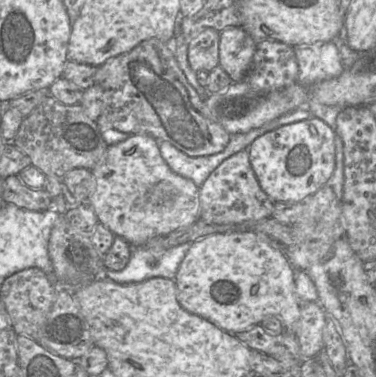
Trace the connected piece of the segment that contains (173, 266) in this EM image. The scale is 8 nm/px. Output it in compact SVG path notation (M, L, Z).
M155 237L141 246L132 247L126 267L120 271L107 269L105 276L120 284L142 282L152 277L174 279L192 242L166 250L160 245L160 238Z

